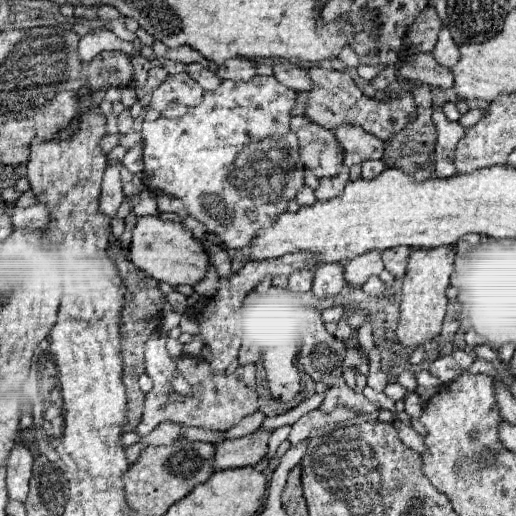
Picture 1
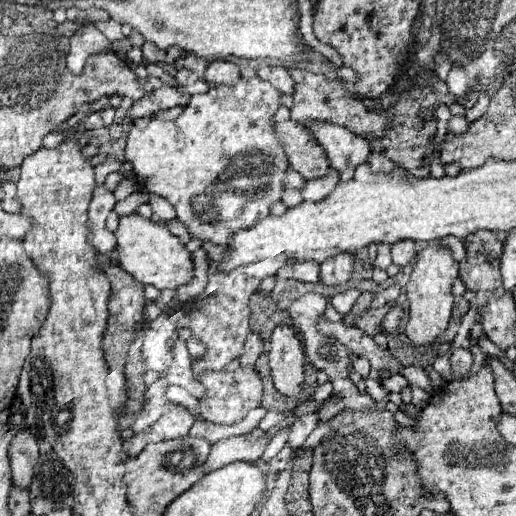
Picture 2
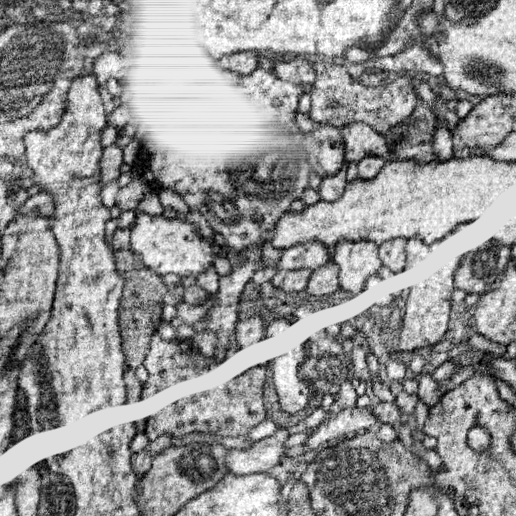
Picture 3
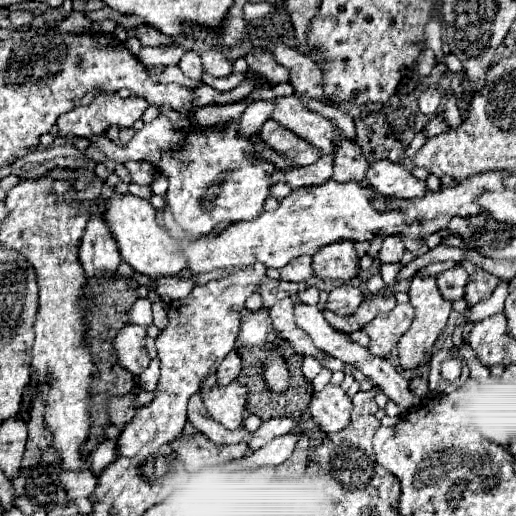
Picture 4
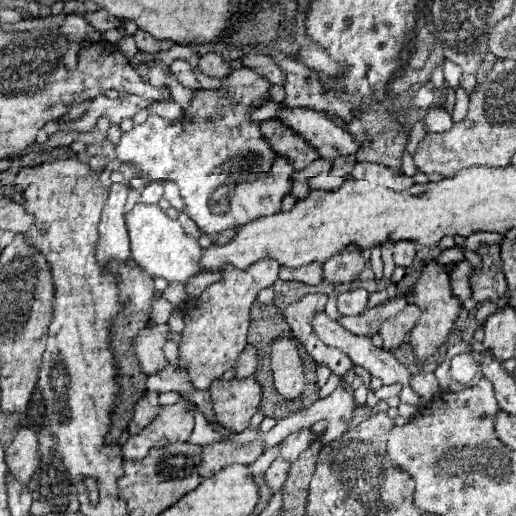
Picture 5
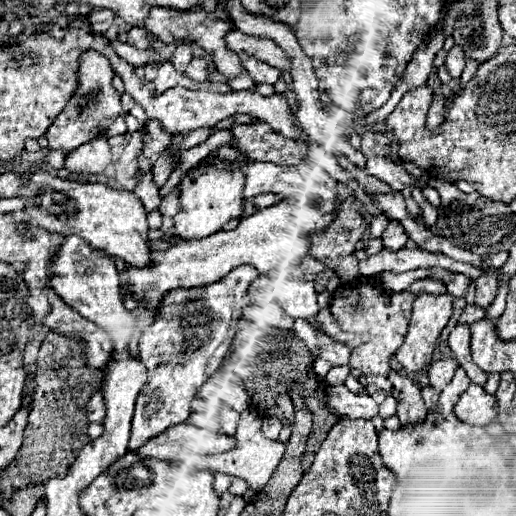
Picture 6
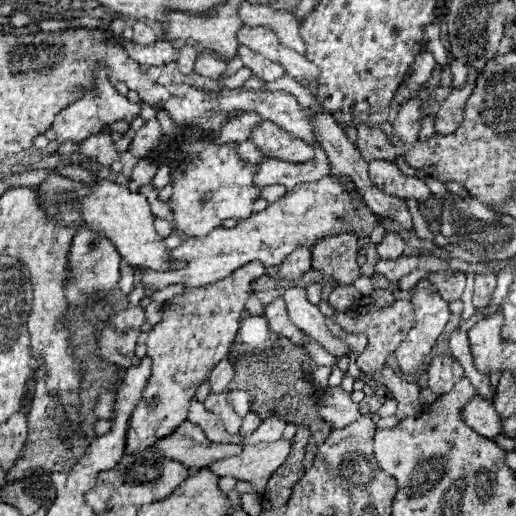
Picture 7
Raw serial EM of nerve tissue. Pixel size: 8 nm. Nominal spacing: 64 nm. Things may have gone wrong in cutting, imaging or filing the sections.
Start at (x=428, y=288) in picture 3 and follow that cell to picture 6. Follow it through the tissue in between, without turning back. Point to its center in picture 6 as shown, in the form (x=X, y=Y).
(x=431, y=313)

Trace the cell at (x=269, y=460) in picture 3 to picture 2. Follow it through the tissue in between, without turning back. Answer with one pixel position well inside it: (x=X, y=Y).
(x=246, y=449)

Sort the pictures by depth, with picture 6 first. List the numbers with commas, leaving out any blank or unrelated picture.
6, 7, 4, 5, 2, 1, 3

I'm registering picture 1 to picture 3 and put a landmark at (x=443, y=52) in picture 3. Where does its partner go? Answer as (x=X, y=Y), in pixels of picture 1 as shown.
(x=451, y=65)

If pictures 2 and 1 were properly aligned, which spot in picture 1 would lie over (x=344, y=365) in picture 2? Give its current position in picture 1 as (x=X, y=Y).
(x=337, y=370)

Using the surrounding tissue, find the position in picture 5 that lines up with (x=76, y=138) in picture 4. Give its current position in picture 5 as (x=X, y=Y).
(x=66, y=138)

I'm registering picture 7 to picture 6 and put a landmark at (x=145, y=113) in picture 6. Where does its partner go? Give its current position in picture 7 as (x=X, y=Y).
(x=147, y=109)

